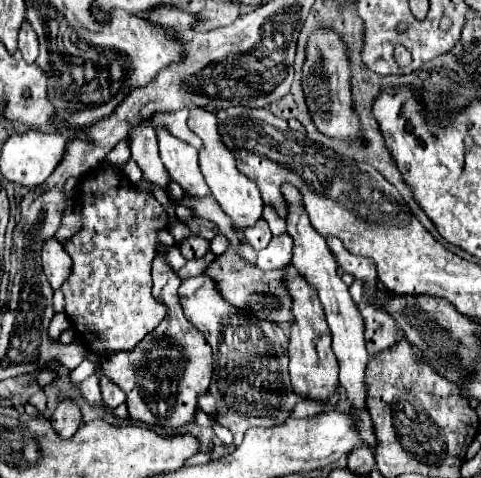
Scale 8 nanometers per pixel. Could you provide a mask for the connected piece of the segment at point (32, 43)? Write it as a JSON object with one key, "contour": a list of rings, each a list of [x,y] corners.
{"contour":[[[28,21],[22,23],[20,27],[20,35],[18,35],[18,51],[22,53],[26,63],[34,63],[38,57],[38,37],[34,33],[34,29],[30,27]]]}

